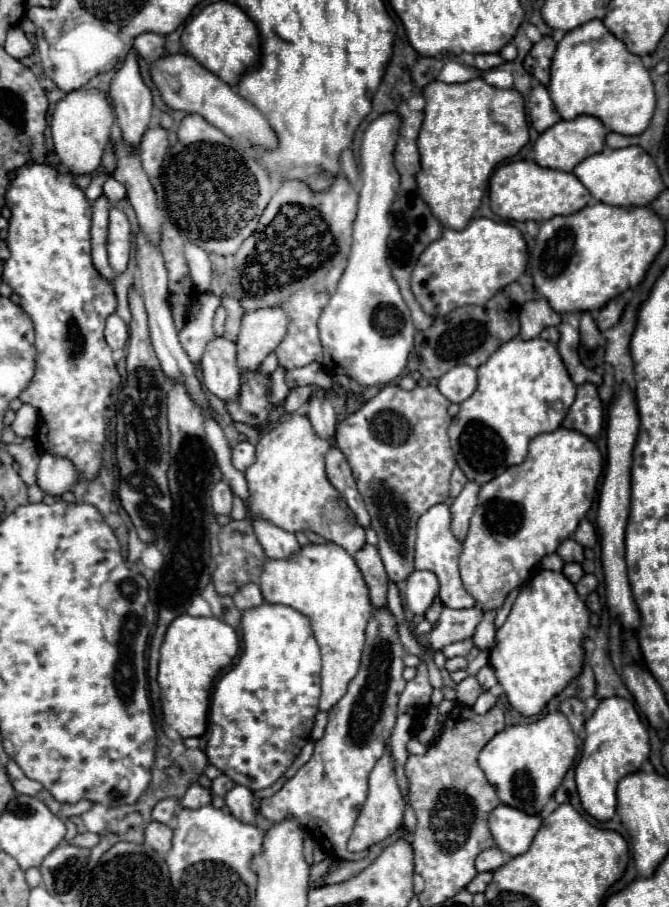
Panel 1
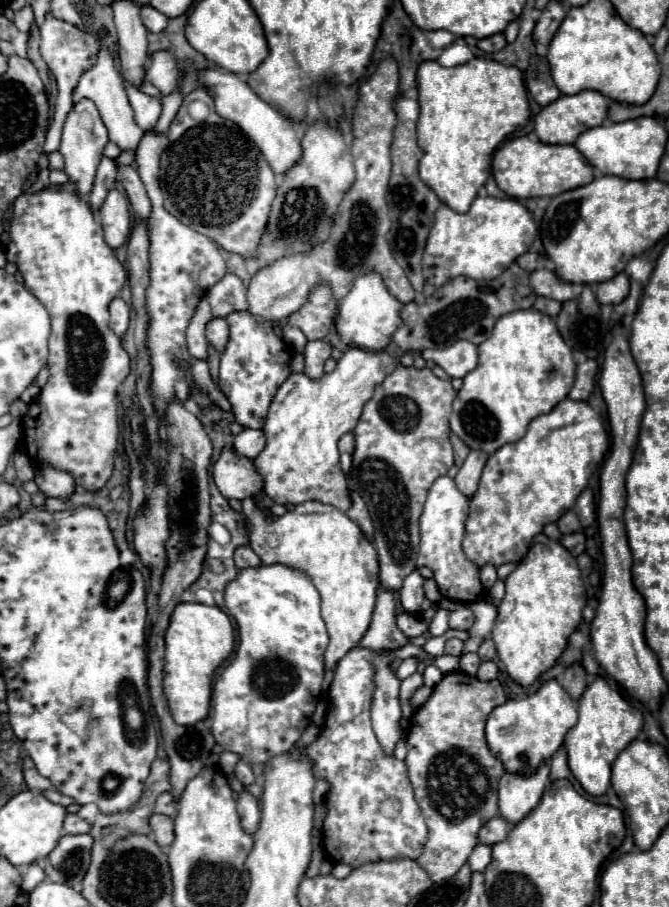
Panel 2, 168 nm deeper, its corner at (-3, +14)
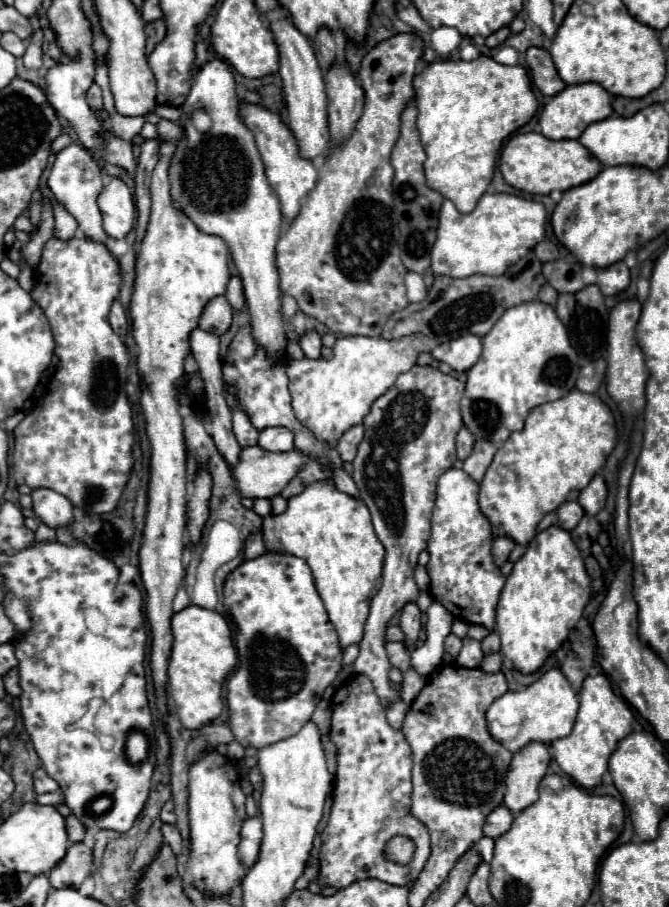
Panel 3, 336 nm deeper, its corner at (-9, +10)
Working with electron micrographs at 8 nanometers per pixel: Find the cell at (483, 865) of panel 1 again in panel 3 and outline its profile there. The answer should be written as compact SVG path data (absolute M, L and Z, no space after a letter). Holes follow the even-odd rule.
M498 805L488 817L486 817L486 823L484 823L484 835L486 837L500 837L502 833L508 831L508 825L512 825L512 811L504 805Z

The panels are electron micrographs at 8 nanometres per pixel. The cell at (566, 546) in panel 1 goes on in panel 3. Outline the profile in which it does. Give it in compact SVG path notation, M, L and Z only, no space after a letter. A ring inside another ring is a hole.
M566 501L564 505L556 509L556 513L558 513L558 525L566 531L572 531L578 525L578 521L582 519L584 509L576 501Z

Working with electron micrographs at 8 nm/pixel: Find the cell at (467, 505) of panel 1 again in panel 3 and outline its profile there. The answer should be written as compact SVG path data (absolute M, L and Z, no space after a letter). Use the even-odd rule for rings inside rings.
M476 441L474 443L474 449L470 453L470 457L464 461L464 471L476 479L476 481L482 481L488 465L492 463L492 457L496 453L496 447L492 441Z

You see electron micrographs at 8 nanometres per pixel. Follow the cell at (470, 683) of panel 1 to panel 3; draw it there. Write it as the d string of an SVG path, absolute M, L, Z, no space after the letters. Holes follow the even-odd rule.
M466 637L466 639L462 639L462 643L464 645L462 645L462 649L460 649L458 657L456 657L456 663L462 665L462 667L468 667L468 669L480 667L480 663L484 659L484 653L480 649L480 641Z

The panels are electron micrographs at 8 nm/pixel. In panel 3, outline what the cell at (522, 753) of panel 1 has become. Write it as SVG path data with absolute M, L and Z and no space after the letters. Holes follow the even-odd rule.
M554 667L522 691L506 691L502 697L498 697L498 701L494 701L486 711L488 731L512 753L516 753L530 741L542 741L548 745L554 739L566 737L572 731L576 719L576 705L578 693L572 689L564 673Z

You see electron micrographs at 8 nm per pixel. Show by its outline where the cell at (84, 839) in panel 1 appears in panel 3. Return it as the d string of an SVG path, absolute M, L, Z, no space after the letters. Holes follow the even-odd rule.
M68 815L68 817L66 817L66 831L68 831L68 839L70 839L72 843L82 841L82 839L84 839L84 833L86 833L86 829L82 827L82 823L80 823L74 815Z

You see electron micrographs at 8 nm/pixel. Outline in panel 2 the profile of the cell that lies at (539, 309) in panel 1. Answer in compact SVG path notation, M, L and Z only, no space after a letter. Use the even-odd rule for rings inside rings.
M548 269L534 271L534 273L530 275L530 287L534 289L534 293L536 293L538 297L550 297L550 299L556 299L556 301L560 301L560 303L574 299L572 285L560 281L560 279L558 279L552 271L548 271Z

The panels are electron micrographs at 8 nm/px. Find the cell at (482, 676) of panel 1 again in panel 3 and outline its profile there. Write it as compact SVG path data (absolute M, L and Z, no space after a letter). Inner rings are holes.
M492 631L488 637L482 639L482 651L484 653L498 653L500 651L500 637L498 637L498 633Z

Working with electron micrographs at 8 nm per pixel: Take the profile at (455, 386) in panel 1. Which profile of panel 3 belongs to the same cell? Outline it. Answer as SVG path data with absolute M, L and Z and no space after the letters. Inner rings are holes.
M468 333L464 337L446 341L432 351L432 357L448 363L456 371L468 371L480 359L480 337Z

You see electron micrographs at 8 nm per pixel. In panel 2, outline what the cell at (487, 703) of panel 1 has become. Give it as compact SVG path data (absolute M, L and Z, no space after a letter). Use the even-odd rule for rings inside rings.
M494 661L482 663L476 677L478 677L480 681L492 681L492 679L496 679L496 677L498 677L498 667L496 667L496 663L494 663Z

